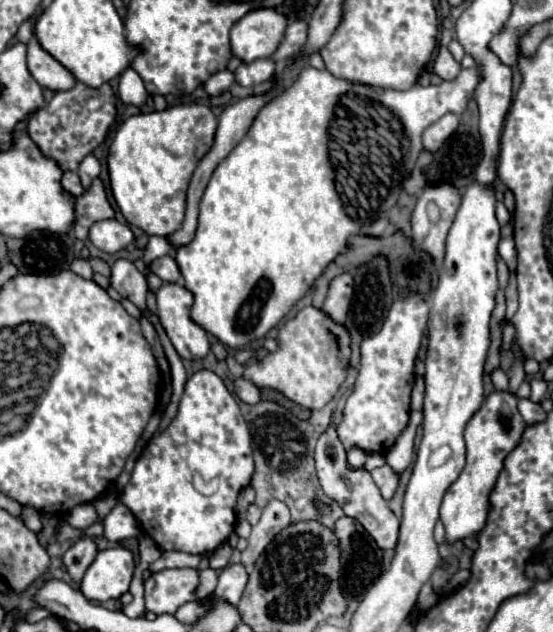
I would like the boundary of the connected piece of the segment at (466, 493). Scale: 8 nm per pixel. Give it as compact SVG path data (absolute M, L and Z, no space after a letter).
M495 390L491 392L483 406L473 414L465 428L467 444L467 464L461 476L447 488L441 504L441 522L445 524L445 538L449 542L463 540L481 532L489 512L489 492L495 486L495 480L503 468L505 456L519 444L525 430L525 420L517 410L517 396L511 392Z

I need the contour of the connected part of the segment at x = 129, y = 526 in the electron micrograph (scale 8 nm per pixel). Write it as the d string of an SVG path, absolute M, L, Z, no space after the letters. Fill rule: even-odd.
M121 502L107 514L103 526L105 526L105 538L109 538L113 542L133 538L139 534L139 524L137 524L135 516Z

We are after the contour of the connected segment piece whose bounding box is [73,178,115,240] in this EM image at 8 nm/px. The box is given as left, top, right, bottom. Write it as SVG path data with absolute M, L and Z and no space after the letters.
M95 178L91 182L91 186L79 196L75 198L75 236L79 240L87 240L89 228L99 222L99 220L109 220L113 218L115 212L111 208L111 204L107 202L107 194L105 188L101 184L99 178Z

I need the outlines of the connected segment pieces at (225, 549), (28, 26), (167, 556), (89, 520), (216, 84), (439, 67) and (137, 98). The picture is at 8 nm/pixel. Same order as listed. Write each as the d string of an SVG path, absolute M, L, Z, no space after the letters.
M225 542L223 546L219 546L219 548L209 556L209 566L211 566L213 570L221 570L221 568L225 568L225 566L229 564L231 554L233 554L233 548Z
M33 17L27 19L25 22L21 24L16 34L16 38L19 42L28 44L32 35L33 35Z
M163 552L159 560L155 560L151 564L151 570L153 572L159 572L159 570L165 570L165 568L199 568L199 562L201 562L201 554L185 554L185 552Z
M81 504L81 506L75 506L69 516L67 516L67 524L71 524L73 528L79 528L79 530L85 530L89 528L91 524L95 524L99 520L99 514L95 510L93 504Z
M221 70L221 72L213 74L213 76L205 82L205 90L207 90L211 96L217 96L217 94L223 94L225 90L229 90L231 84L233 84L233 72Z
M441 44L439 54L435 58L435 64L433 64L433 74L441 76L443 80L453 80L459 74L459 70L461 70L461 64L455 62L455 58L447 50L447 46Z
M127 68L121 78L119 78L119 98L123 104L133 104L133 106L143 106L147 100L147 90L145 84L141 82L141 76Z

